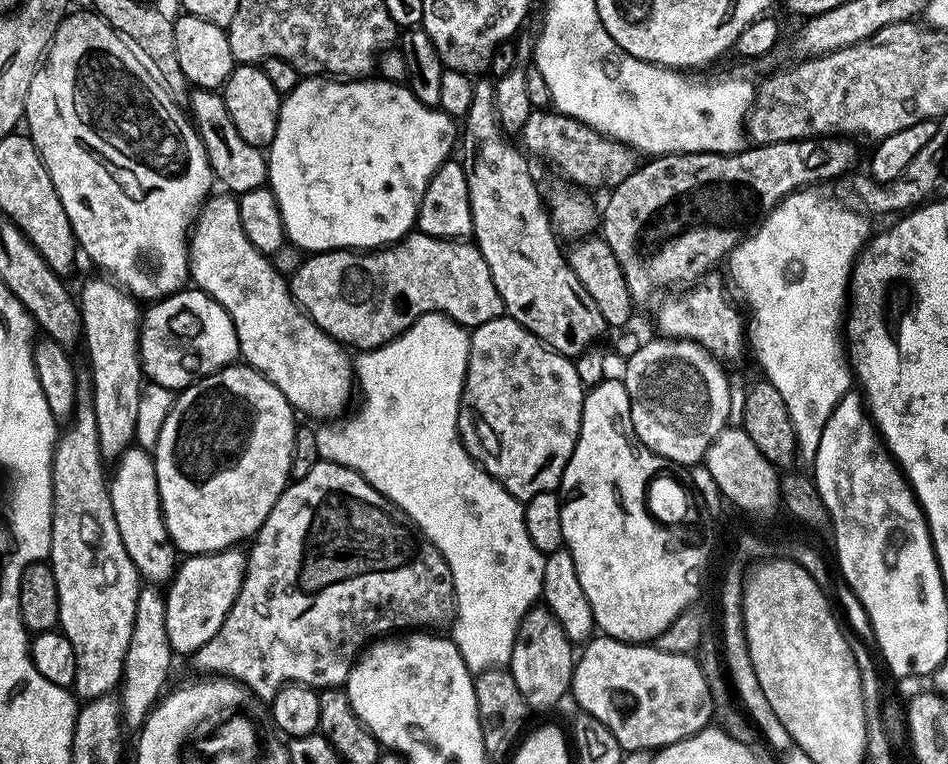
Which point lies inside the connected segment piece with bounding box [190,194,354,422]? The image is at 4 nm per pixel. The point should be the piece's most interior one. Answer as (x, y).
(277, 338)

